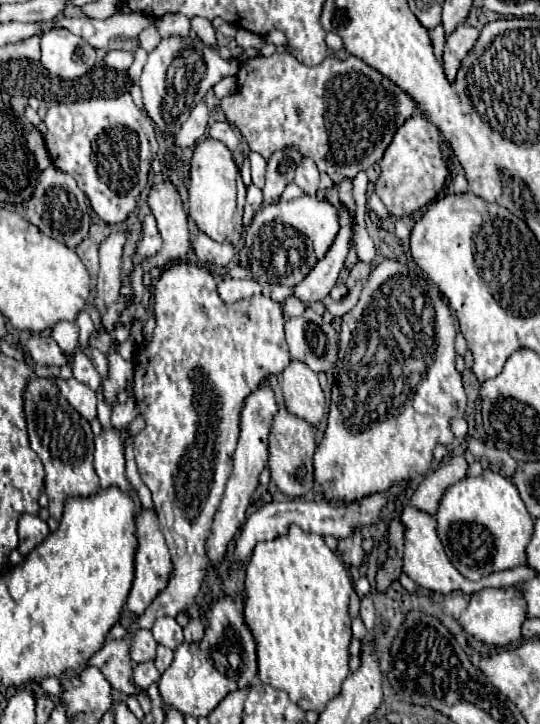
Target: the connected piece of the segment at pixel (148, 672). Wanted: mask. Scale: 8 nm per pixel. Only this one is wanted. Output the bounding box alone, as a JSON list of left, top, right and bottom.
[134,661,160,689]

